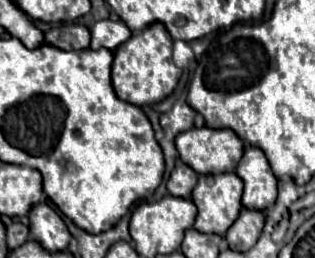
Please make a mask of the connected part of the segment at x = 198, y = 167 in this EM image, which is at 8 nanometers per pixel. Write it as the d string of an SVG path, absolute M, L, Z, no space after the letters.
M191 128L175 138L179 156L197 174L233 172L243 154L243 140L229 128Z

